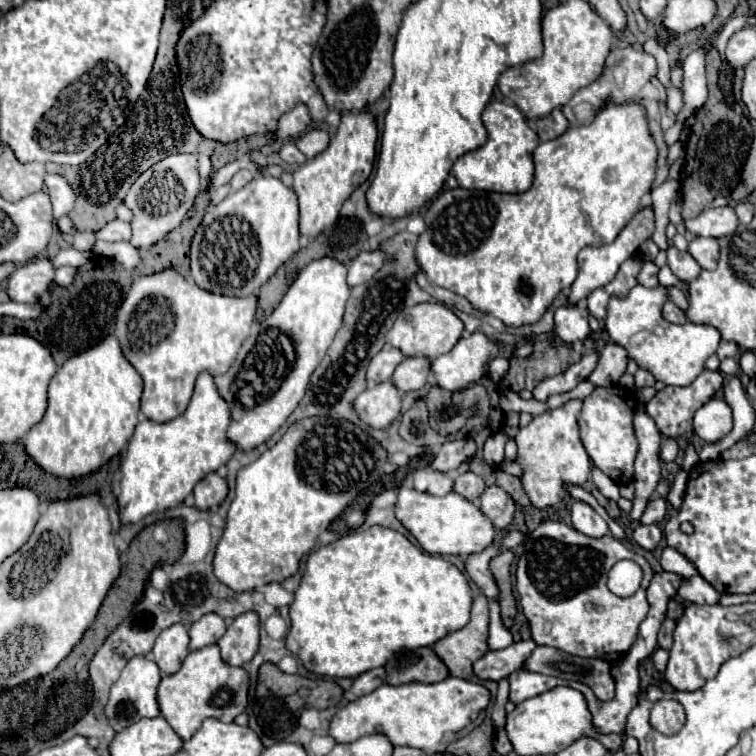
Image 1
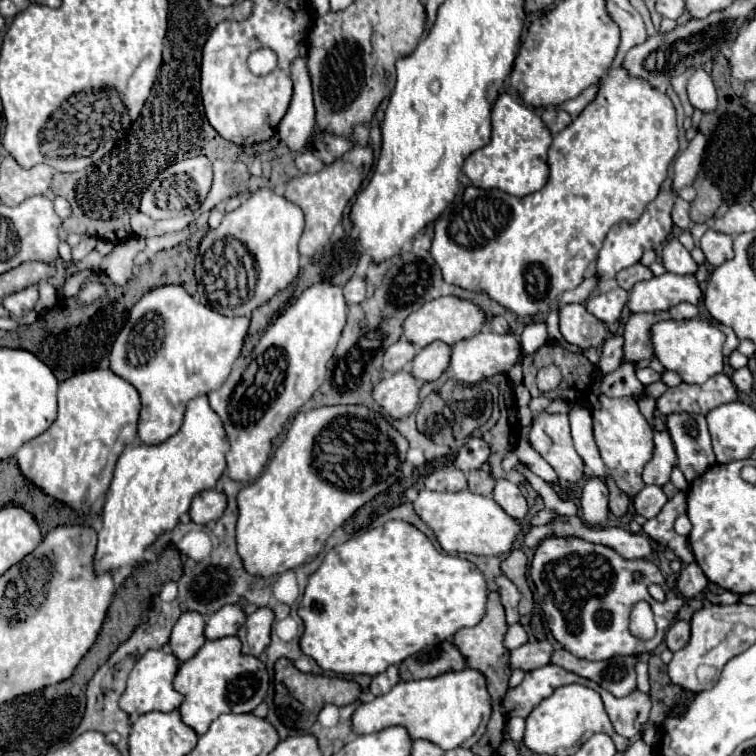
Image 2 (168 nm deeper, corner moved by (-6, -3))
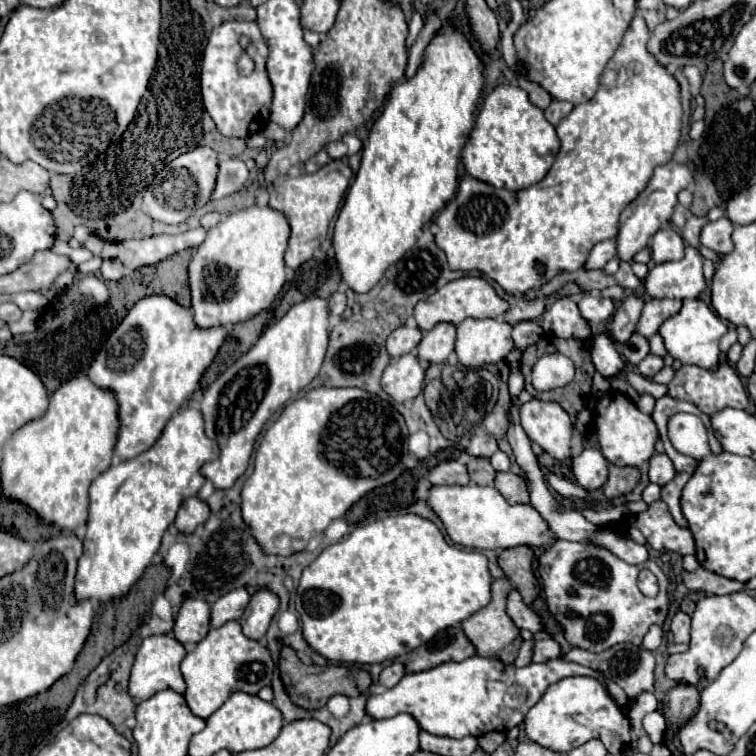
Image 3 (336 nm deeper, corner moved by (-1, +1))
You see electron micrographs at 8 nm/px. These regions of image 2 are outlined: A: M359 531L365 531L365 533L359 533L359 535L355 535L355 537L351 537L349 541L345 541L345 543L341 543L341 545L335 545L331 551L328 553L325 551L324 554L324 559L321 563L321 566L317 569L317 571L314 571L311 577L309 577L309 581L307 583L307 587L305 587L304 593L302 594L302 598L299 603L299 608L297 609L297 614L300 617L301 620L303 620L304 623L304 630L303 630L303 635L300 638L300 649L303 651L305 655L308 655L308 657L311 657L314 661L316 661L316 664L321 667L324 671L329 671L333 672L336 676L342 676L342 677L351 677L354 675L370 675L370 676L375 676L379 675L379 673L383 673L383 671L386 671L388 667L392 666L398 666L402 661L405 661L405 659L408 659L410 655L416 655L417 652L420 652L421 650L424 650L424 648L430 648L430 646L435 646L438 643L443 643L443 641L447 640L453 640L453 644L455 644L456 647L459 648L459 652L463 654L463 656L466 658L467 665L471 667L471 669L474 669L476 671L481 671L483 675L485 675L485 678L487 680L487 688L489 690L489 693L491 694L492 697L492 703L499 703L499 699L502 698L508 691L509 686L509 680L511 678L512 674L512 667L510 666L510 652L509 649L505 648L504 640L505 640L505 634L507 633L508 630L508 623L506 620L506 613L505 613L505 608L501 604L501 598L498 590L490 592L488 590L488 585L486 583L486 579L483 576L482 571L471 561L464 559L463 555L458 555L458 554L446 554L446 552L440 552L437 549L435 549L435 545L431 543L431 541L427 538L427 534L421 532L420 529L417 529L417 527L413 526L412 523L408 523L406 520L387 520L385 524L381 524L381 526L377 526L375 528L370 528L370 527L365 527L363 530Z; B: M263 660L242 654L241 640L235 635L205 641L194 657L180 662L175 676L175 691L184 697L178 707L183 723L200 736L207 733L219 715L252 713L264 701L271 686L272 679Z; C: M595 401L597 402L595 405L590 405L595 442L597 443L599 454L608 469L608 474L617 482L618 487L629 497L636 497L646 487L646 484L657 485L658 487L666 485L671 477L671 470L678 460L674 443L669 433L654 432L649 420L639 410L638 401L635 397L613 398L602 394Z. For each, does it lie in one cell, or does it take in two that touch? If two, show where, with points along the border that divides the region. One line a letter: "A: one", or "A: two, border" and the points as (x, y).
A: two, border (489, 591), (482, 617), (472, 626), (461, 628), (452, 639)
B: one
C: two, border (654, 432), (652, 454), (644, 464), (641, 472), (641, 478), (645, 484)

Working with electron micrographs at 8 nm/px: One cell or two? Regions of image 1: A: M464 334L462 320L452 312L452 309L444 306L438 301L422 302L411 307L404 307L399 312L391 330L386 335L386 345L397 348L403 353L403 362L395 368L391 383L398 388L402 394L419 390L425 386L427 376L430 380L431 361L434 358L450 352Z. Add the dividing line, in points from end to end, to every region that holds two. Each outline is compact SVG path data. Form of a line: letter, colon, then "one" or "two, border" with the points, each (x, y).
A: two, border (404, 358), (413, 355), (423, 355), (430, 361)

